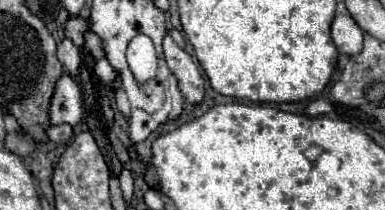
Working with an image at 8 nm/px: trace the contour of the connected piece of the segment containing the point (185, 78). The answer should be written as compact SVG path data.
M166 34L164 38L164 56L168 62L168 68L176 74L180 82L180 90L192 106L200 106L204 102L204 78L198 72L194 60L190 60L190 54L186 54L182 48L176 46L176 42Z

